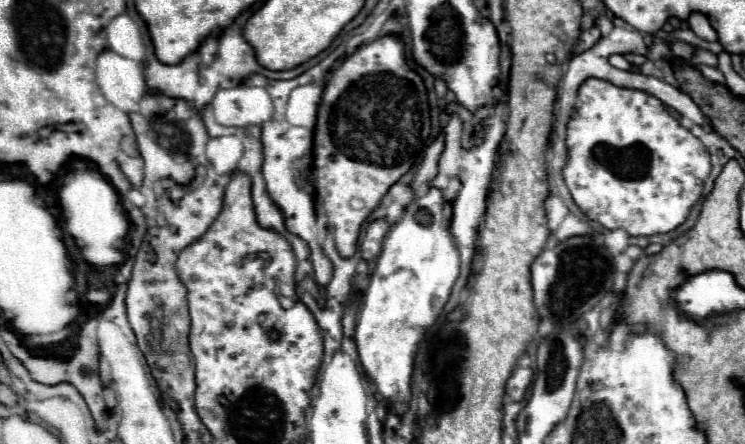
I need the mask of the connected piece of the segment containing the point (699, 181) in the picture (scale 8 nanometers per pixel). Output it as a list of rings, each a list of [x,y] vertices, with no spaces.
[[[590,78],[580,86],[576,114],[568,122],[566,144],[568,164],[564,180],[574,202],[590,220],[600,222],[608,230],[622,228],[630,236],[652,236],[678,228],[702,196],[704,180],[710,174],[710,154],[704,144],[674,120],[660,100],[598,78]]]

